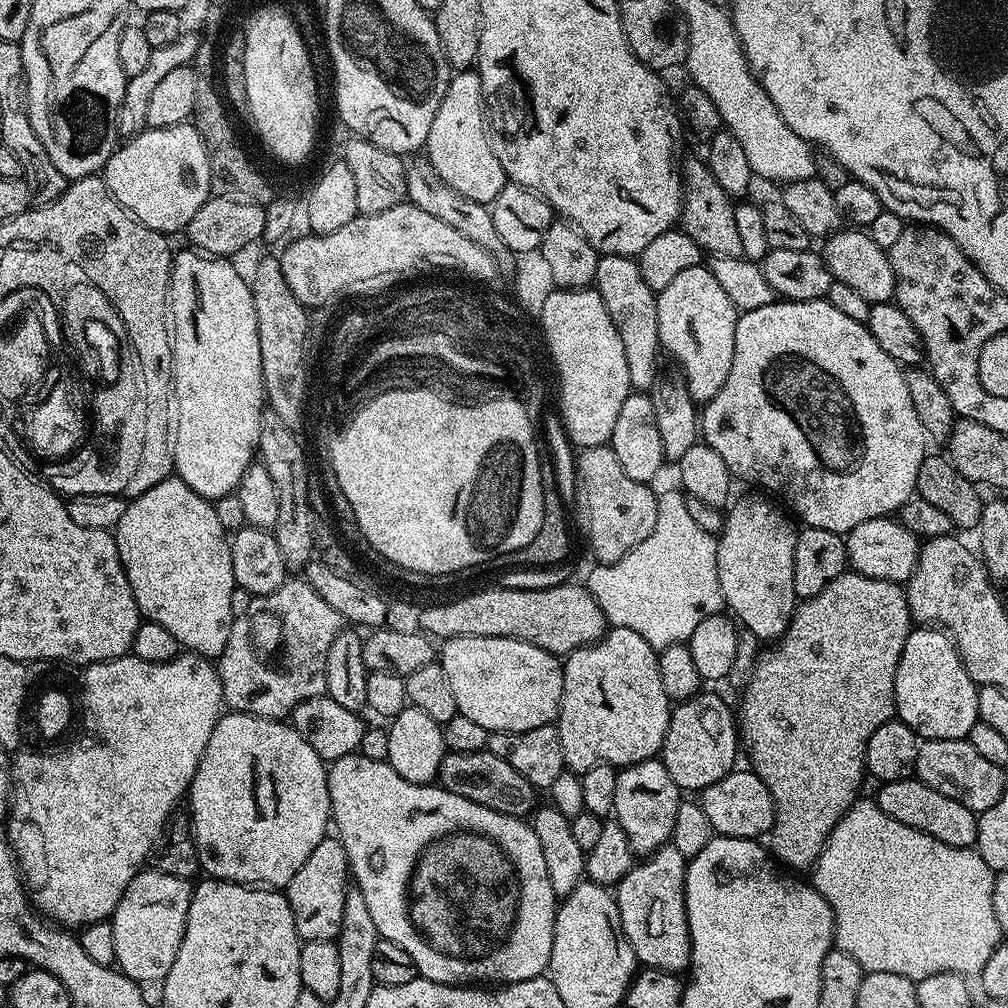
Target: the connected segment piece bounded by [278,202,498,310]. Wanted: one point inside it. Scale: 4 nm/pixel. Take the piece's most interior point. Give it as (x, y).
(317, 268)

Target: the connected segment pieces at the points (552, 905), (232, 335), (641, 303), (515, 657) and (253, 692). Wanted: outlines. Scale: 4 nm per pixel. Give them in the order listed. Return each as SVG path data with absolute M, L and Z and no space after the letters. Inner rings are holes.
M359 751L351 752L349 756L343 756L337 760L331 761L327 765L328 770L328 789L330 790L330 802L332 803L332 818L331 823L334 825L335 835L342 842L342 846L346 850L346 858L348 859L348 866L350 869L350 876L353 881L364 880L364 862L370 860L370 872L366 874L392 874L392 880L398 880L398 902L396 906L392 908L392 914L386 914L386 916L392 916L390 924L382 924L382 930L378 930L380 939L389 940L394 942L398 940L402 950L410 950L410 959L414 962L414 966L419 972L419 975L426 980L433 980L434 982L442 982L443 984L459 984L461 986L476 986L481 982L491 982L493 985L499 986L501 984L513 984L514 982L522 982L526 978L534 978L535 976L542 976L547 973L548 963L550 962L550 946L554 942L554 922L556 921L556 909L558 907L558 897L554 894L554 890L550 886L550 874L546 874L546 861L542 859L542 846L538 846L538 834L534 834L531 823L527 819L519 816L507 816L506 814L498 814L498 810L490 810L486 806L482 806L478 802L470 802L466 798L462 798L458 794L450 794L445 788L437 786L435 783L431 784L415 784L414 782L406 782L406 778L402 778L398 774L398 770L394 770L390 767L387 760L375 760L374 758L366 758L360 755ZM432 820L432 840L428 840L428 823ZM410 860L412 860L412 930L408 926L408 920L404 916L404 902L402 902L402 886L404 886L404 880L406 880L406 874L410 870Z
M196 250L188 252L177 251L172 258L172 287L170 289L170 343L172 345L172 383L174 393L174 439L171 441L172 462L175 475L179 476L190 490L202 494L207 500L215 502L223 496L230 496L240 486L242 474L254 462L258 449L258 434L260 423L266 411L266 397L264 395L264 379L262 378L262 354L258 346L258 318L254 314L254 298L247 279L240 277L238 269L224 258L217 258L201 254Z
M600 256L596 261L594 287L602 302L606 302L606 314L610 314L610 322L614 322L618 338L622 338L622 350L626 350L626 367L632 387L637 392L647 393L656 377L656 355L662 352L658 338L658 294L646 286L639 263L630 256Z
M455 636L438 648L438 662L450 682L459 715L471 718L489 732L525 732L553 723L560 714L560 699L564 689L564 669L551 652L530 642L501 636Z
M292 578L285 579L284 585L278 590L274 590L265 596L254 596L250 602L250 607L246 609L246 614L235 617L230 625L230 638L226 642L224 652L218 658L218 671L220 681L222 682L222 694L224 695L225 705L233 712L245 712L255 716L265 716L271 720L291 717L292 711L303 702L315 696L325 695L324 687L326 686L326 654L330 650L330 642L342 630L342 621L338 610L333 610L323 598L318 598L318 594L303 579Z

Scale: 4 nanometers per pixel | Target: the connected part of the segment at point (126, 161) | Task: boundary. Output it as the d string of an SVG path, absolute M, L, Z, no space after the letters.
M195 123L165 128L145 128L132 140L125 140L105 162L102 178L118 203L155 232L183 233L190 218L210 198L210 158Z

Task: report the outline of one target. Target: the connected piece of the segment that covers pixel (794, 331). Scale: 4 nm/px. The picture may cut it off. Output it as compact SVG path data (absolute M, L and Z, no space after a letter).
M827 298L823 300L786 300L758 306L758 310L739 313L734 330L734 362L730 362L730 374L722 382L722 390L703 405L700 417L703 443L709 444L722 457L722 462L732 472L737 481L749 480L752 484L761 484L773 497L779 498L791 511L796 511L795 519L801 525L847 534L862 522L899 513L903 504L913 499L918 482L918 466L922 466L926 455L926 437L922 422L918 422L918 410L906 390L905 369L870 334L867 324L854 322L854 318L834 310Z

